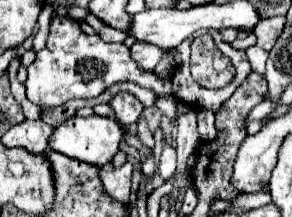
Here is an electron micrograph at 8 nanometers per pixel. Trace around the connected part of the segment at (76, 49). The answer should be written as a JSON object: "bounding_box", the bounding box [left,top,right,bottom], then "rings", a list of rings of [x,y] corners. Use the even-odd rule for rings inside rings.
{"bounding_box":[26,17,172,109],"rings":[[[54,17],[50,25],[50,35],[46,47],[36,55],[34,63],[28,67],[26,95],[40,109],[54,109],[70,99],[78,97],[98,97],[112,83],[136,83],[156,93],[156,97],[172,95],[172,83],[160,79],[152,71],[144,71],[132,61],[130,49],[124,43],[106,43],[98,35],[86,35],[78,21],[72,17]]]}

